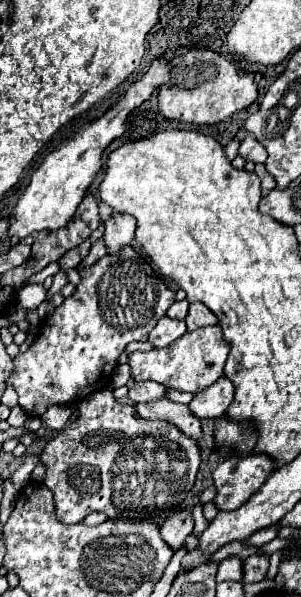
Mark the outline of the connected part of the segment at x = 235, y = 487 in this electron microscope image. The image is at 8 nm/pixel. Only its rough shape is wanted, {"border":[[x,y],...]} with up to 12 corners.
{"border":[[268,455],[228,457],[214,471],[220,511],[238,509],[272,471]]}

